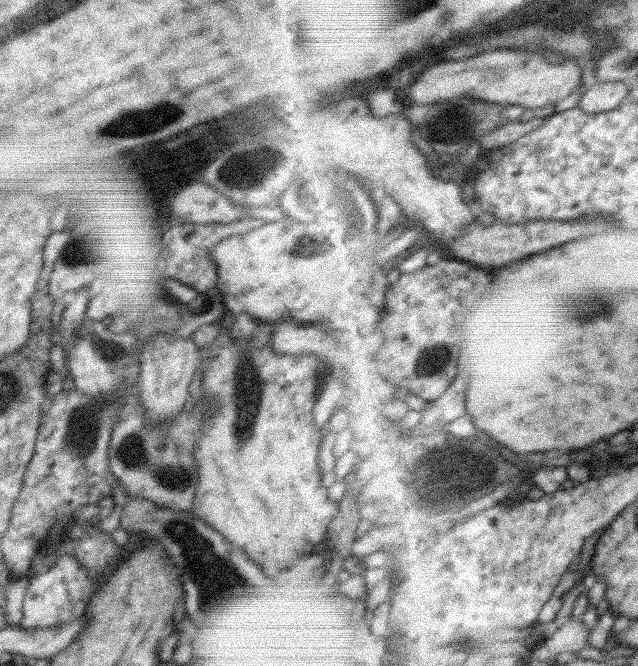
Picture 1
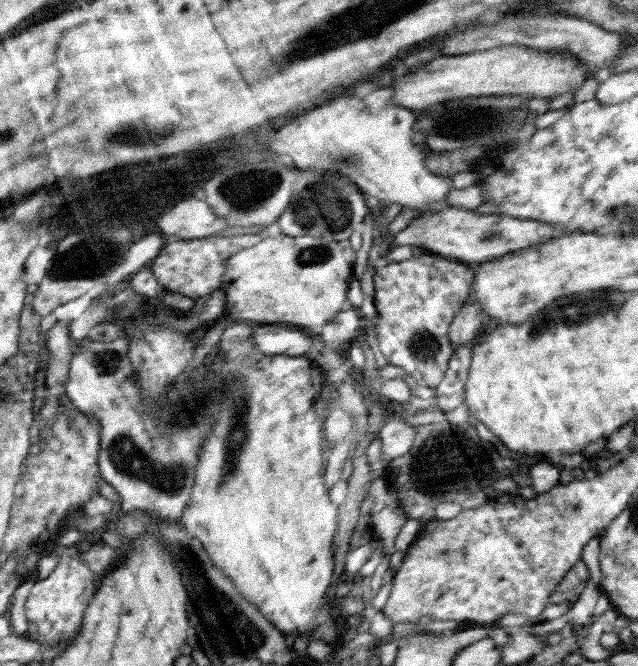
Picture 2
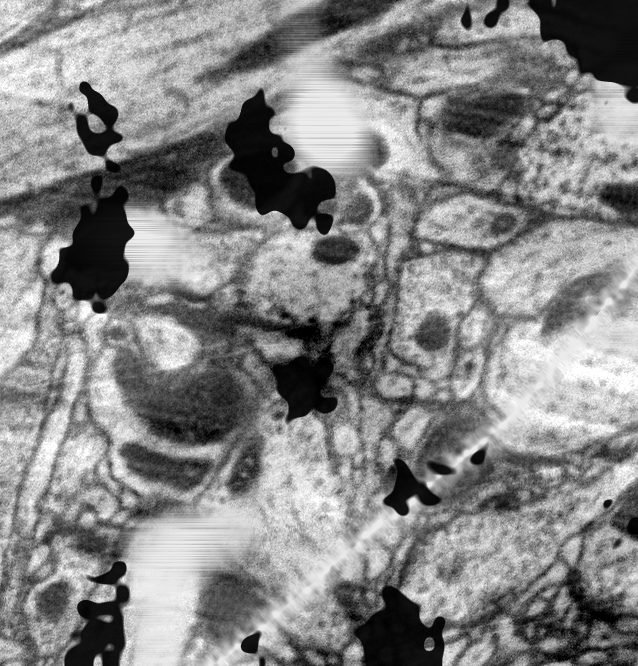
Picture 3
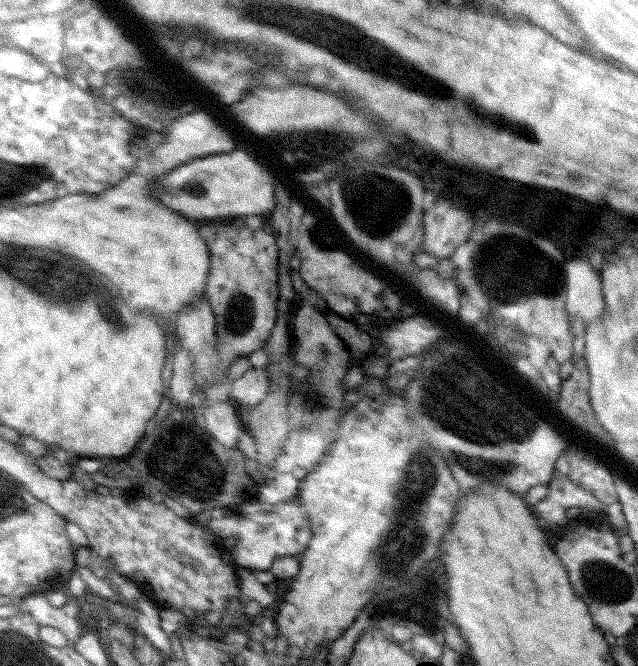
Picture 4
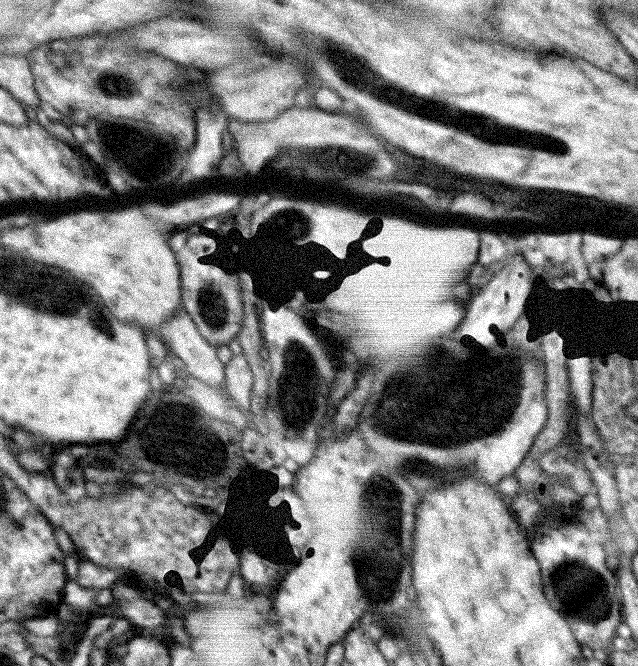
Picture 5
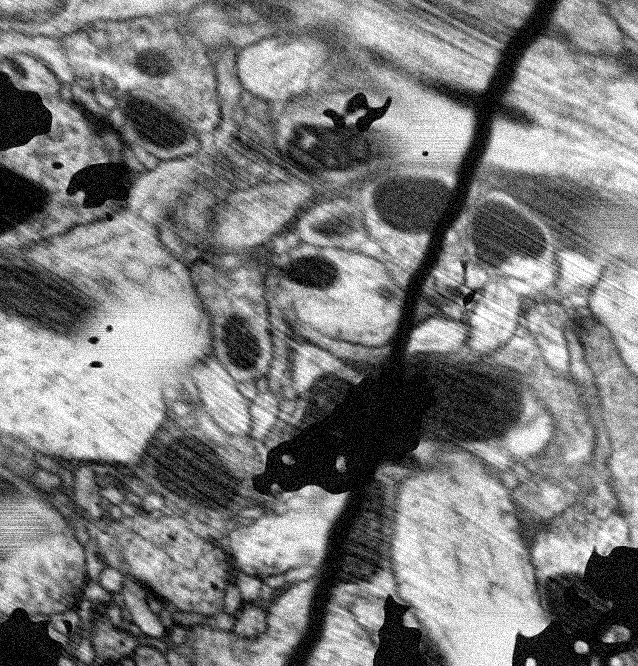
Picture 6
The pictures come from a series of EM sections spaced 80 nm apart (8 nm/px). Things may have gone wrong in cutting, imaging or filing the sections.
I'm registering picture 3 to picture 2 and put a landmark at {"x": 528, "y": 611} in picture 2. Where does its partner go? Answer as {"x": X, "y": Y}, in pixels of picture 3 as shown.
{"x": 512, "y": 610}

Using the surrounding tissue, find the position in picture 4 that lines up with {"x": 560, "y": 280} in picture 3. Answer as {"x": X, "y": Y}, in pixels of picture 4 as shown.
{"x": 103, "y": 257}

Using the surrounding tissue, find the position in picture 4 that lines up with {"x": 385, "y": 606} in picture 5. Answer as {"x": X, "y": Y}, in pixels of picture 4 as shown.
{"x": 401, "y": 590}

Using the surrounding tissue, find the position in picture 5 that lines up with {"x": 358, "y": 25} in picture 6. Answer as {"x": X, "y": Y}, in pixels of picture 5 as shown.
{"x": 343, "y": 40}

